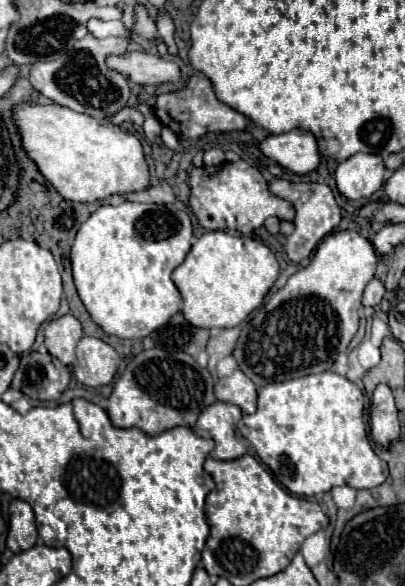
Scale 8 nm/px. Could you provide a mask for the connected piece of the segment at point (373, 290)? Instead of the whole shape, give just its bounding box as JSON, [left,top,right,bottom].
[362,279,386,307]

